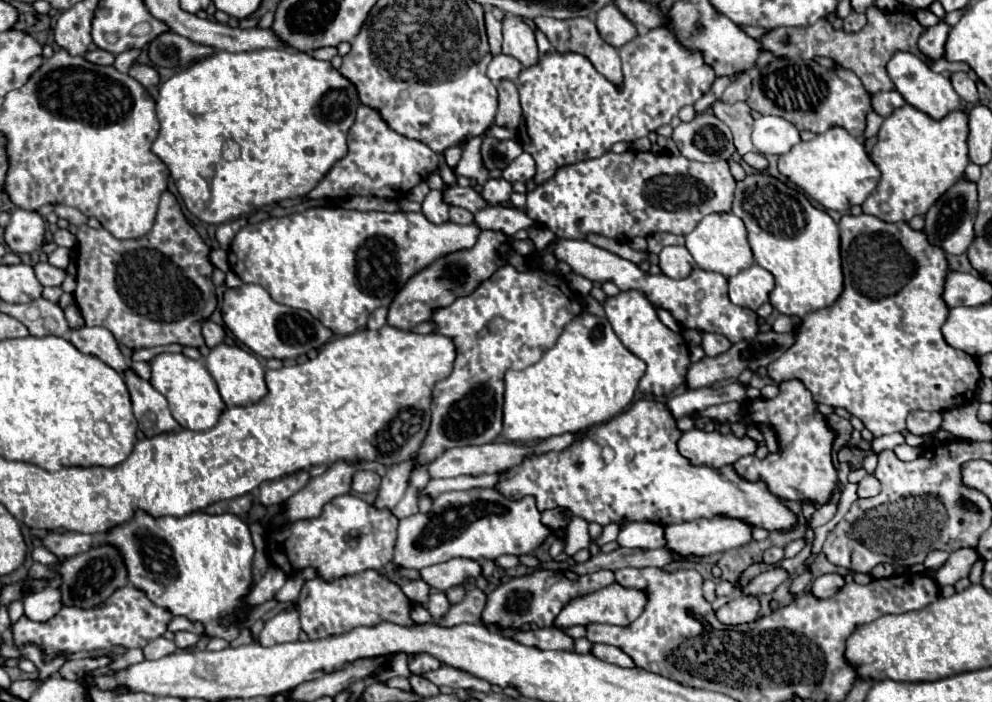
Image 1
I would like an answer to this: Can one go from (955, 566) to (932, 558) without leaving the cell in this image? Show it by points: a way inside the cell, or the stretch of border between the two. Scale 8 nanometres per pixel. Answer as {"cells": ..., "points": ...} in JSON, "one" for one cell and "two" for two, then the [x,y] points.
{"cells":"two","points":[[932,573],[934,571],[937,571],[939,568],[941,568],[941,566],[943,566],[943,564],[945,564],[945,562],[949,559],[950,553]]}

